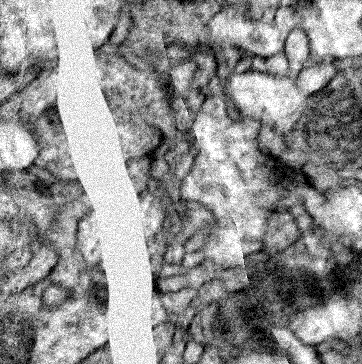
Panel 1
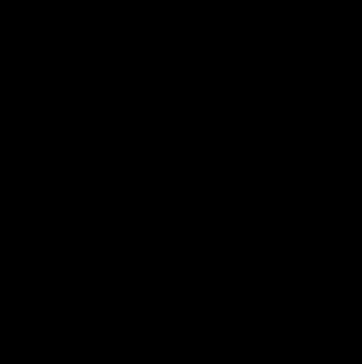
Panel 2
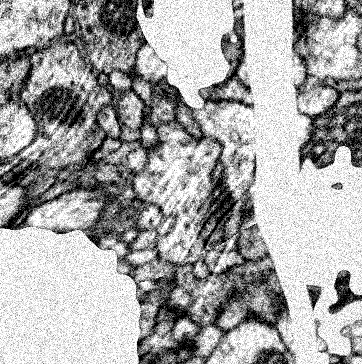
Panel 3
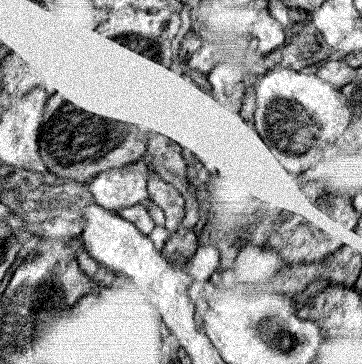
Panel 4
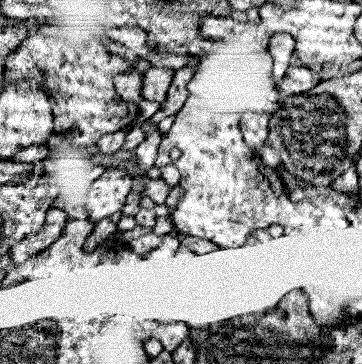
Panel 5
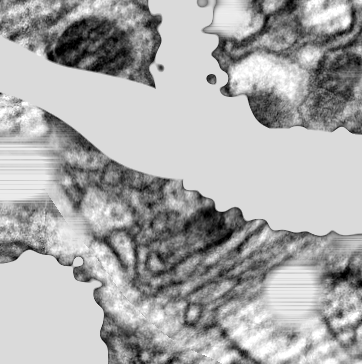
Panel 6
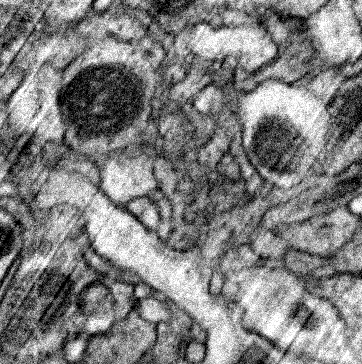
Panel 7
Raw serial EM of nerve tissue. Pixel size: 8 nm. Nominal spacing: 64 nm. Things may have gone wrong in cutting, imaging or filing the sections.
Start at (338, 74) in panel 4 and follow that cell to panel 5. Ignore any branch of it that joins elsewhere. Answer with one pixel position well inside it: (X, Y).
(298, 82)

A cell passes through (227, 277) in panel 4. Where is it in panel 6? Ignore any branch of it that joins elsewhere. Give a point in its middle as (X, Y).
(211, 293)

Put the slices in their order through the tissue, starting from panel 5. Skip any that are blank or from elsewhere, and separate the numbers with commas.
5, 1, 3, 6, 7, 4

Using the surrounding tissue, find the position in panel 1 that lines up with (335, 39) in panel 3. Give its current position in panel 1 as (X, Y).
(341, 15)

